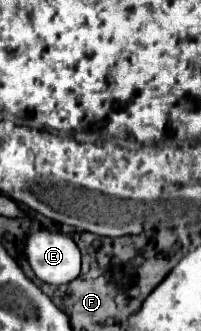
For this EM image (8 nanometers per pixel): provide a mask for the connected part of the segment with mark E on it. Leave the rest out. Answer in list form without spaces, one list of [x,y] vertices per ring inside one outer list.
[[[50,230],[32,232],[26,242],[26,258],[42,282],[62,286],[80,276],[80,250],[66,234]]]

